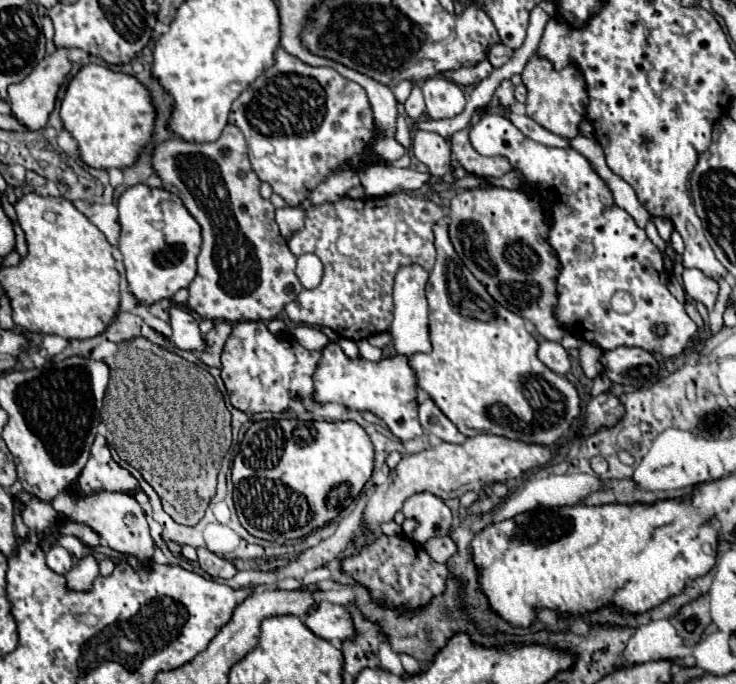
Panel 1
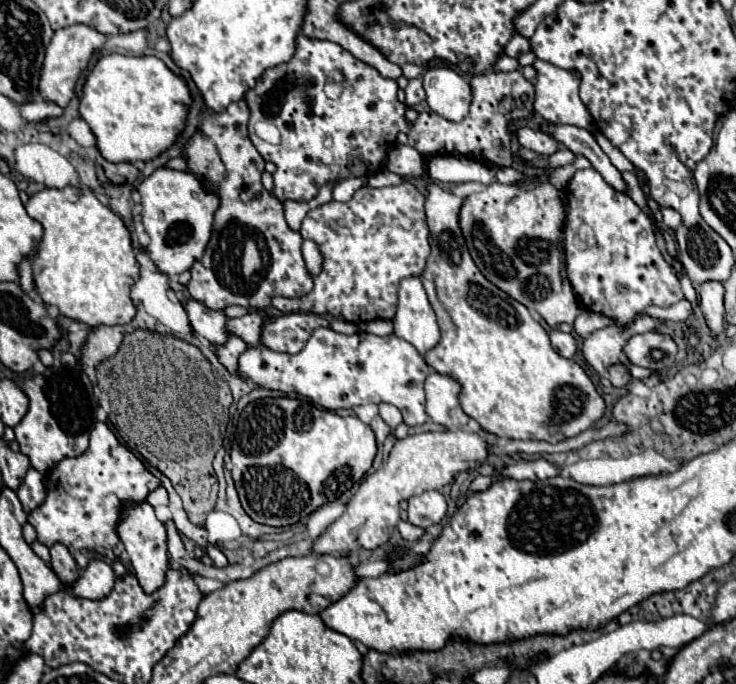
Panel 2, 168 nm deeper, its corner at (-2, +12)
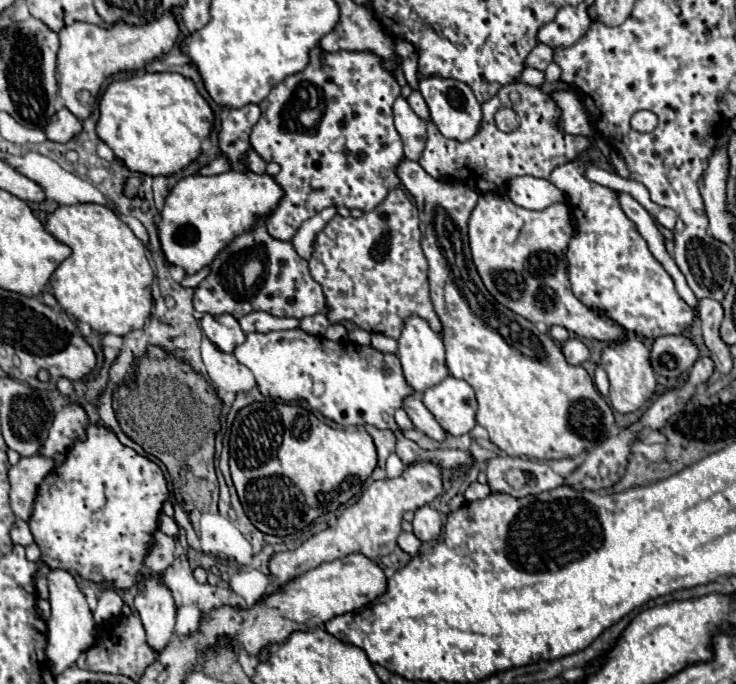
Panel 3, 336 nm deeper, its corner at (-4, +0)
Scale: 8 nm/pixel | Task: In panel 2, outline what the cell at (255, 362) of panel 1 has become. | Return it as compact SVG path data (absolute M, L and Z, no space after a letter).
M302 312L280 314L274 320L268 318L262 324L262 346L276 352L298 354L306 346L310 334L326 324L328 320Z

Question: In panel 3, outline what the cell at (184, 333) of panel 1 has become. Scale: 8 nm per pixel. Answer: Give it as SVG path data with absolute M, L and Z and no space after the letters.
M204 314L202 316L202 332L222 350L222 352L234 352L236 346L240 346L246 336L238 324L238 320L230 314Z

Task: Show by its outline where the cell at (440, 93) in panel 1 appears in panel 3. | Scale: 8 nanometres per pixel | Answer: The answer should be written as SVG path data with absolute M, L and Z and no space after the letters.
M428 76L428 78L418 78L418 90L430 108L432 122L438 126L438 130L446 138L464 142L464 140L470 140L480 130L482 108L478 104L478 100L474 98L472 90L468 88L468 84L458 82L458 80L450 80L450 78Z

